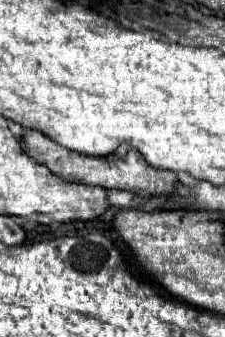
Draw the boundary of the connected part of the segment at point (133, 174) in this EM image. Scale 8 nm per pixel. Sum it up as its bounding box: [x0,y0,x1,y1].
[21,130,177,194]

